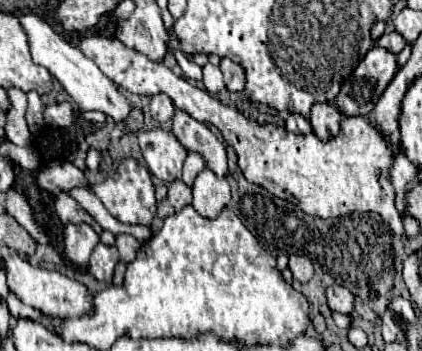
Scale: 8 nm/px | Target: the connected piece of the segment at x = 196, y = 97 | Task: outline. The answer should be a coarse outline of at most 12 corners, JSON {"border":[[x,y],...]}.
{"border":[[117,39],[75,45],[119,87],[213,123],[245,179],[329,219],[405,233],[389,175],[403,149],[367,117],[323,143],[259,125]]}

